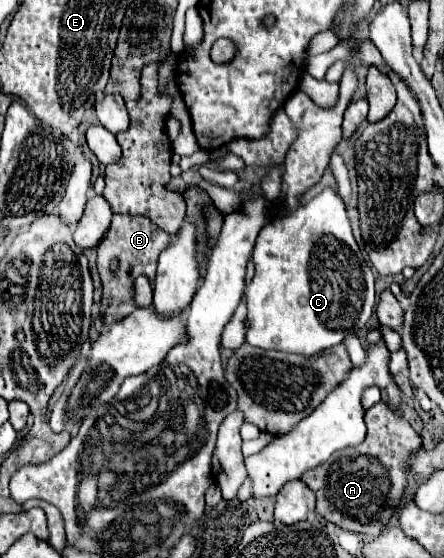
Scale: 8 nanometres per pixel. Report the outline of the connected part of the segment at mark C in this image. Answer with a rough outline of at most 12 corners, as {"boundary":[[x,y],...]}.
{"boundary":[[325,188],[253,248],[247,342],[313,356],[375,278]]}

